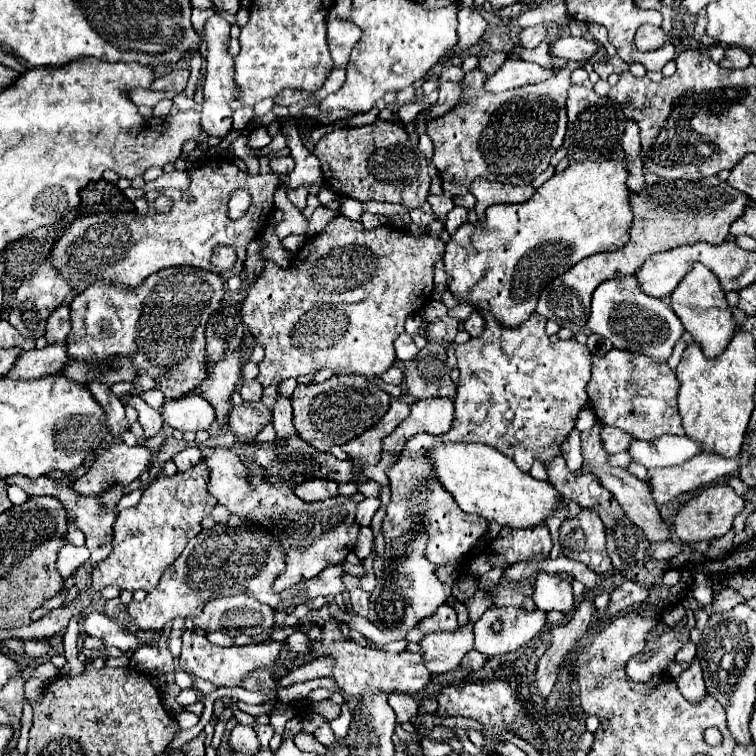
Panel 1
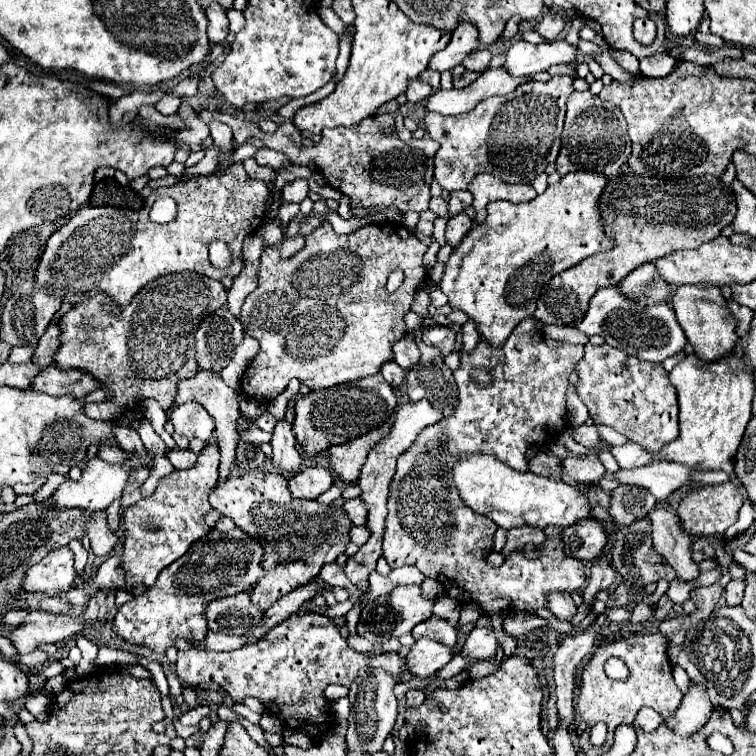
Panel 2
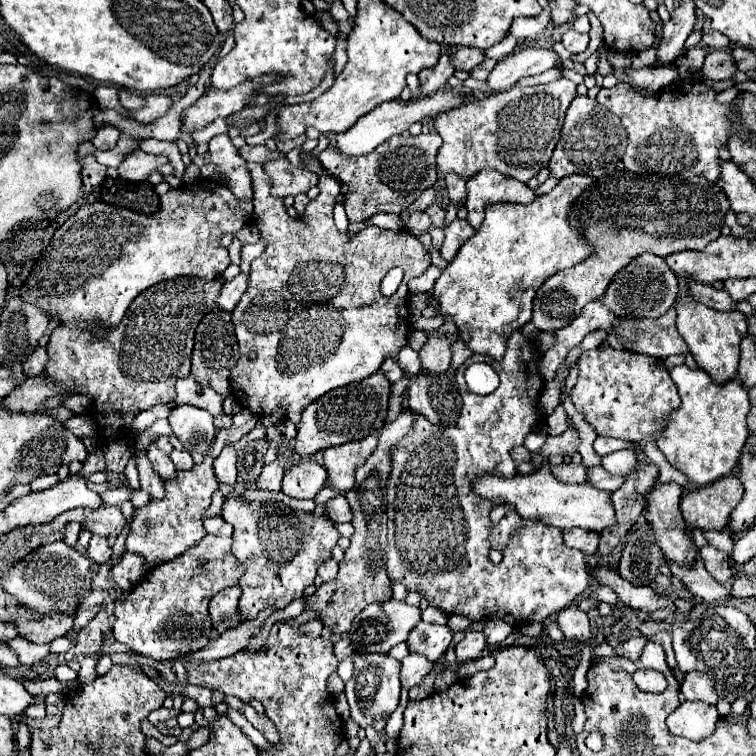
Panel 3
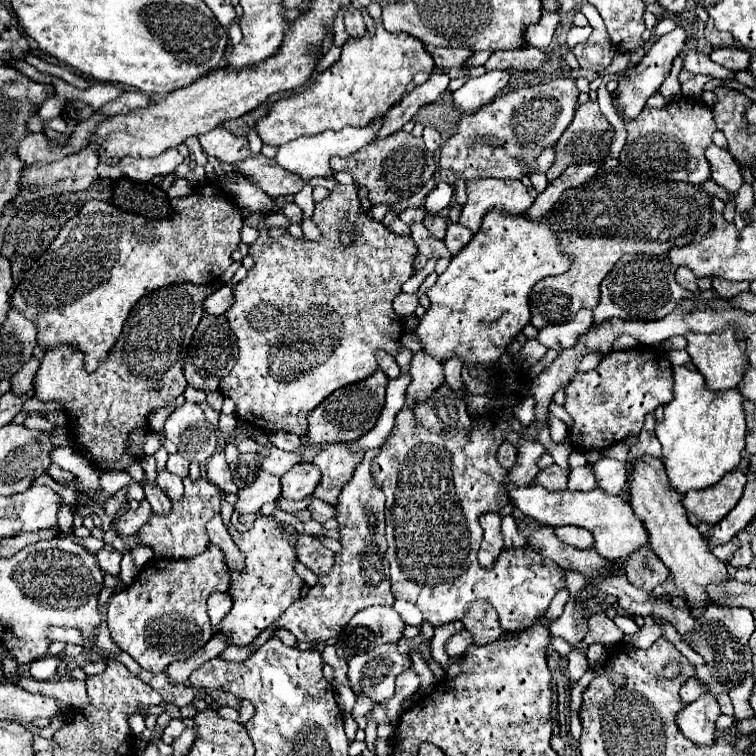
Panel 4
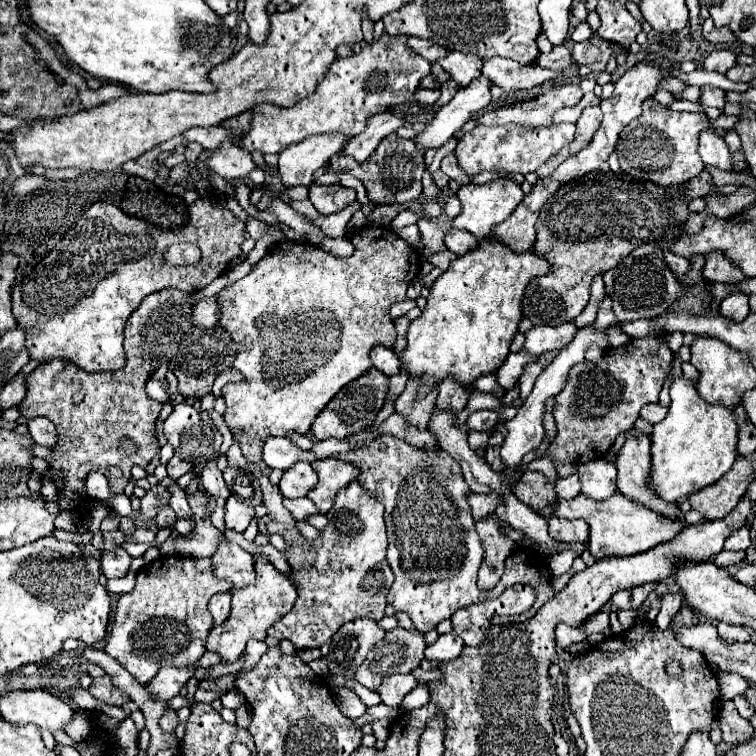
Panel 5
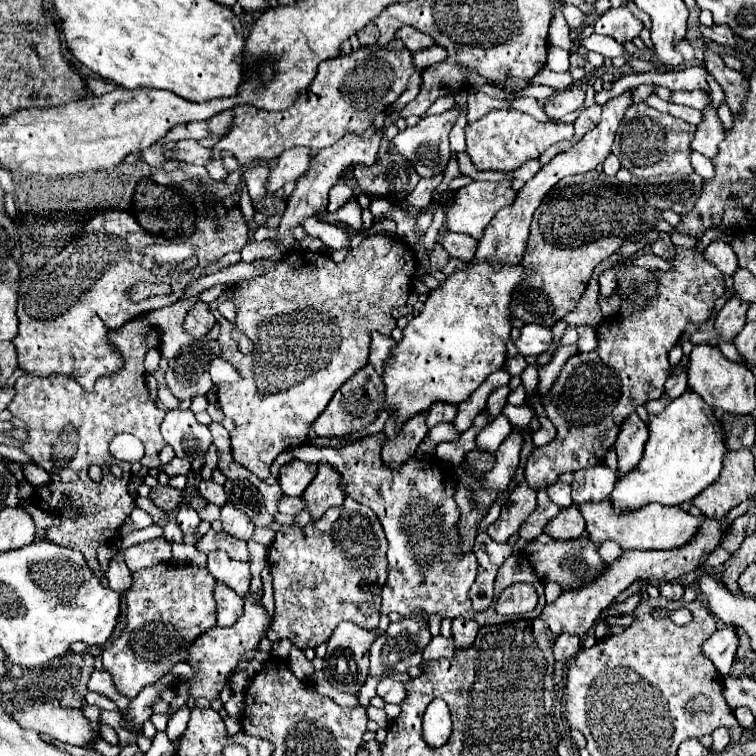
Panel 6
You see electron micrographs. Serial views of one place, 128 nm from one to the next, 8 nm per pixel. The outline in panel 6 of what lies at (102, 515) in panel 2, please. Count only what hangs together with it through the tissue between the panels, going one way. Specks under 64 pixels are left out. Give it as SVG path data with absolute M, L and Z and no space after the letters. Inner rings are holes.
M116 554L112 558L110 568L106 572L106 578L110 580L110 588L116 590L116 592L120 592L120 594L128 592L128 588L132 586L132 572L128 570L128 566L124 564L124 560L122 560L120 554Z

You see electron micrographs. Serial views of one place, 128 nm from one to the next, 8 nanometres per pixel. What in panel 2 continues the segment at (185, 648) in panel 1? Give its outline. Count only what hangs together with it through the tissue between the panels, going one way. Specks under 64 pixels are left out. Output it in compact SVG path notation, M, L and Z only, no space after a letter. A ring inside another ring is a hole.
M294 612L292 616L288 616L288 620L276 624L274 628L268 630L268 636L260 638L256 644L250 646L242 646L238 650L232 652L206 652L202 648L194 648L188 652L178 650L178 660L176 660L176 674L180 676L180 680L184 680L190 686L210 686L216 684L220 688L224 688L234 702L242 702L248 696L258 698L264 706L268 706L270 712L280 716L284 720L284 724L288 728L296 728L302 730L308 738L314 738L314 742L320 742L324 738L324 734L332 728L332 716L326 710L328 700L324 698L324 688L328 684L342 684L342 686L350 686L352 680L356 678L360 668L370 668L370 666L378 666L384 668L388 672L392 672L392 676L398 680L400 670L406 670L406 658L400 658L396 652L390 654L380 654L376 658L366 658L364 654L354 652L346 638L340 636L340 632L334 628L334 622L326 616L320 614L302 614L302 612Z

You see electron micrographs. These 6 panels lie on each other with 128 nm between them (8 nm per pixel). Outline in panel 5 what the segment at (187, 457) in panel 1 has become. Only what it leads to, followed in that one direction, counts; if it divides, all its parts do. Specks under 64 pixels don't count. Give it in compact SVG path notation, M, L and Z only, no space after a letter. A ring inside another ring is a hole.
M172 456L172 460L166 464L166 470L168 470L168 476L170 476L170 478L178 480L178 478L180 478L180 476L184 476L186 472L190 472L190 470L192 470L192 466L190 466L188 462L180 460L178 456Z

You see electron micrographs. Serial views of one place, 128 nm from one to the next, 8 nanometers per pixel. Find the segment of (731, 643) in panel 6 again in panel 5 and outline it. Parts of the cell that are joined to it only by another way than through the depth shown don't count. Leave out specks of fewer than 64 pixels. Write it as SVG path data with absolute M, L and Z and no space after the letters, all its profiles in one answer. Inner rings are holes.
M718 622L718 636L726 642L748 642L750 640L748 628L732 626L732 624L724 624L724 622Z

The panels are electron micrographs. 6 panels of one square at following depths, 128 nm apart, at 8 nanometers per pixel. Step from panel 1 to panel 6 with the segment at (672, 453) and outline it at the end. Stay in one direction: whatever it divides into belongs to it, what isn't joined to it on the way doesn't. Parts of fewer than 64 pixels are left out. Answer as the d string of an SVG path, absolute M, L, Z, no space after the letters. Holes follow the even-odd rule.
M598 464L588 470L578 470L572 482L572 500L576 504L602 502L614 490L616 478L616 472L606 464Z

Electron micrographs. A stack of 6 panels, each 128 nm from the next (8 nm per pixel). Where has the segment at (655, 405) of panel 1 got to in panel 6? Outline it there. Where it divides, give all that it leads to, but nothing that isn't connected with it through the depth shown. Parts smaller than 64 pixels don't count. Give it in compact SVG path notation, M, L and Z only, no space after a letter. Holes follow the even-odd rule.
M676 246L676 252L668 256L668 262L672 264L666 272L656 272L658 280L658 296L644 308L638 308L632 314L616 314L608 322L608 326L598 330L598 346L592 352L578 352L568 358L568 362L562 366L560 376L552 384L552 388L540 396L540 402L546 410L548 420L556 428L556 438L540 448L534 448L528 462L526 462L526 484L530 484L532 490L542 490L558 480L564 472L576 472L582 468L592 468L600 462L604 462L606 452L614 446L614 440L620 432L620 424L636 412L638 406L658 400L664 394L664 382L668 378L668 352L678 342L680 334L686 330L688 324L700 324L710 318L714 310L714 302L726 292L724 276L722 272L706 262L702 252L698 250L684 250Z

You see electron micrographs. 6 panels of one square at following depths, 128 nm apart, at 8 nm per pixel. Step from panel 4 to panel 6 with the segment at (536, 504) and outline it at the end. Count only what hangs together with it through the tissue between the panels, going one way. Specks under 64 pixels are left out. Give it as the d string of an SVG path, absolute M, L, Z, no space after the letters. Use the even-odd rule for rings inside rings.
M610 500L588 502L578 508L586 520L586 530L590 532L590 540L594 540L596 544L602 544L606 540L614 540L624 550L680 548L696 536L700 522L706 520L706 516L692 516L690 512L684 512L680 506L660 506L660 504L648 504L640 510L632 510L632 512L624 512L624 514L616 514Z

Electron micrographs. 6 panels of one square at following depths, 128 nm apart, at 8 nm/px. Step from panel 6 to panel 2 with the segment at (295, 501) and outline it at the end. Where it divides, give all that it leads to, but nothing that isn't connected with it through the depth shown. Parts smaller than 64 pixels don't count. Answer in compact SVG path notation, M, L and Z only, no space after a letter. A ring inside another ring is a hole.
M354 498L354 500L346 500L342 510L346 512L346 516L352 520L352 524L364 524L366 520L366 508L364 508L364 502L360 498Z

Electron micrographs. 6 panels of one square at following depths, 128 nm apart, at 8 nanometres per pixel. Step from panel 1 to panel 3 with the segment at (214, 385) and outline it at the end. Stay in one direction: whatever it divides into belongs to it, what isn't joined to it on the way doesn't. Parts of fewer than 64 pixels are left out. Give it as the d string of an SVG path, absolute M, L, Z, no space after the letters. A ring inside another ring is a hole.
M190 376L176 382L176 398L174 398L174 402L176 404L192 404L196 408L204 408L204 410L208 410L214 416L224 412L222 410L222 402L224 402L222 396L216 394L208 386L196 384L196 380L192 380ZM228 444L220 456L214 460L214 474L220 484L234 486L236 484L236 450L234 444Z

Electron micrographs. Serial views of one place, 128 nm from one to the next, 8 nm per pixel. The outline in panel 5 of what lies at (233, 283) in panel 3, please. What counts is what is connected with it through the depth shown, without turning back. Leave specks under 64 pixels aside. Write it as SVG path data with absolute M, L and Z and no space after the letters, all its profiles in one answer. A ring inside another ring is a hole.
M204 298L194 306L192 312L192 326L194 328L214 328L218 324L220 308L216 308L214 298Z

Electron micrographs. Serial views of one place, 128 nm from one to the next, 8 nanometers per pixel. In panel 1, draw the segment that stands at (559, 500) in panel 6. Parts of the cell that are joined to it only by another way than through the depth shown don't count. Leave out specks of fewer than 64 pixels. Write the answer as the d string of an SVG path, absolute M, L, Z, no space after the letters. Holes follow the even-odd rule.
M698 454L674 468L648 470L646 484L658 506L668 504L672 498L684 492L694 492L704 484L712 484L718 478L734 474L738 470L738 458L726 460L716 454Z

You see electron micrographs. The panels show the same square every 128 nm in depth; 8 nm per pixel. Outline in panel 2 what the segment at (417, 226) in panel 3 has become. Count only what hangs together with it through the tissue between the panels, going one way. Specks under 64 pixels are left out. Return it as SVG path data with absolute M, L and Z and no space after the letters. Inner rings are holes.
M216 112L216 120L226 122L232 132L234 132L234 144L244 144L248 138L258 138L262 140L268 148L284 152L290 162L294 164L310 164L314 162L318 166L318 172L324 176L324 180L338 192L346 194L350 198L350 206L352 208L396 208L400 212L424 212L428 210L428 202L430 202L430 182L432 182L432 172L434 172L434 154L438 152L440 144L436 140L432 140L430 136L424 136L420 140L412 138L408 142L402 142L396 134L384 134L382 128L388 128L388 124L394 124L390 114L378 114L372 118L364 118L358 126L348 126L348 128L326 128L322 132L322 142L306 148L302 146L302 136L294 126L286 126L286 122L278 124L278 130L274 134L266 134L262 130L258 130L256 124L248 122L242 114L218 114Z

